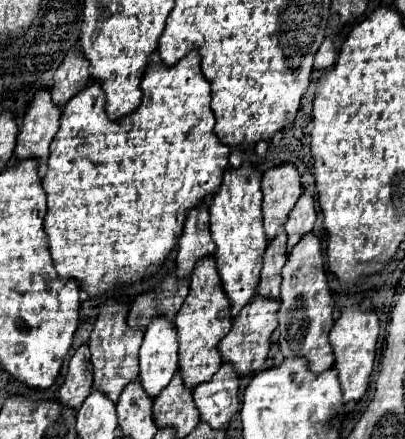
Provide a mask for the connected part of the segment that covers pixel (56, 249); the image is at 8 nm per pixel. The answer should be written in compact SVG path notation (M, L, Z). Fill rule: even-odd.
M192 51L190 55L186 55L174 67L166 67L164 63L150 63L146 73L144 73L144 79L142 79L142 93L144 93L142 105L136 109L136 113L130 113L128 117L118 119L118 121L110 121L106 117L106 111L104 111L104 101L106 101L104 91L98 87L98 81L94 81L92 85L82 89L76 97L72 97L64 105L62 119L60 119L60 131L56 133L56 137L50 145L48 173L46 173L46 179L42 181L44 191L48 195L48 213L46 213L46 219L44 219L44 231L48 235L48 247L50 247L52 261L54 261L54 267L56 267L58 275L62 279L72 279L78 285L84 285L90 297L100 297L106 291L114 289L114 287L134 285L134 283L158 273L162 269L166 257L172 253L172 249L176 245L176 239L182 235L186 213L190 209L202 205L202 201L208 195L214 195L218 191L218 187L222 183L222 175L228 167L230 149L226 145L222 145L220 139L214 135L214 123L216 121L214 121L214 113L210 109L210 83L200 71L198 51Z

